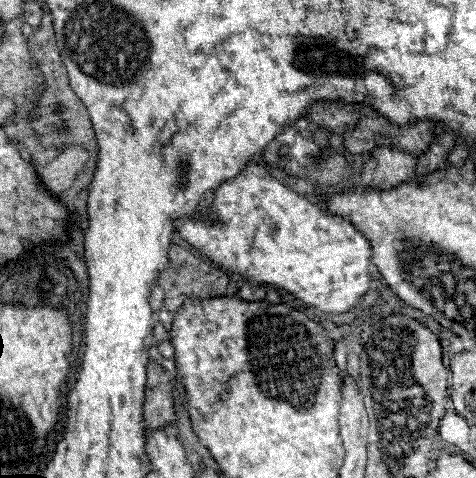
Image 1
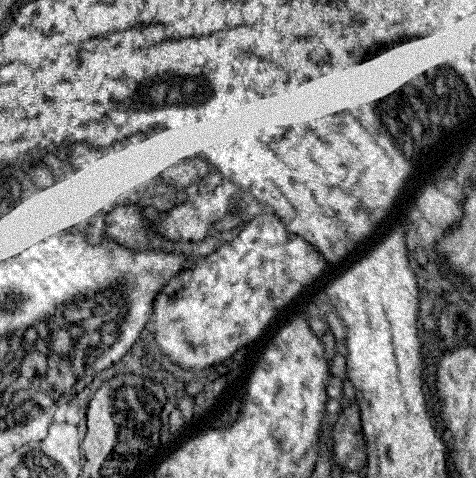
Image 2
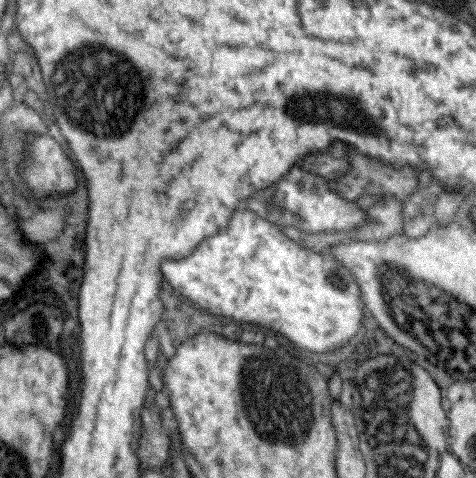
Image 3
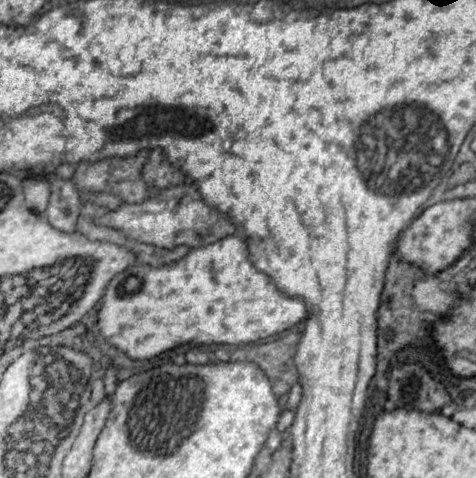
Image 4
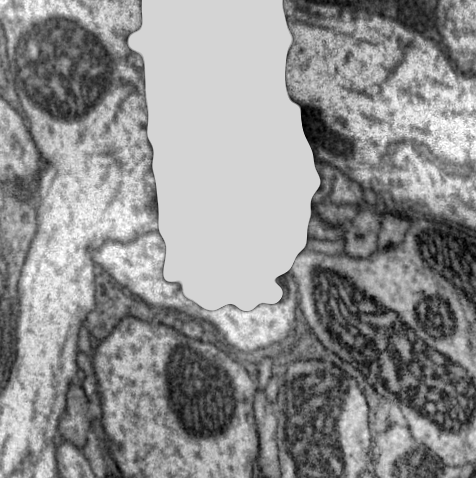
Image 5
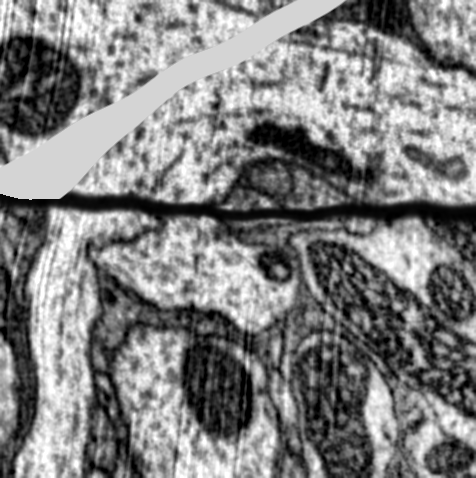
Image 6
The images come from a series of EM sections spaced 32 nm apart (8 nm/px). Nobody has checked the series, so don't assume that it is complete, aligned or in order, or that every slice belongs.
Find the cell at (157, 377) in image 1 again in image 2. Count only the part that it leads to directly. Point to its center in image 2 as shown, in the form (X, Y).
(349, 443)

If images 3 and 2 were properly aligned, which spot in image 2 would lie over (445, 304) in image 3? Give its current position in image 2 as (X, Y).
(67, 313)

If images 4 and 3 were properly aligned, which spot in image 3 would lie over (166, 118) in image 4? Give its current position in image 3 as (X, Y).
(334, 107)

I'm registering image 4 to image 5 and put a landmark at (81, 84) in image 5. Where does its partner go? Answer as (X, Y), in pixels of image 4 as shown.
(378, 157)

